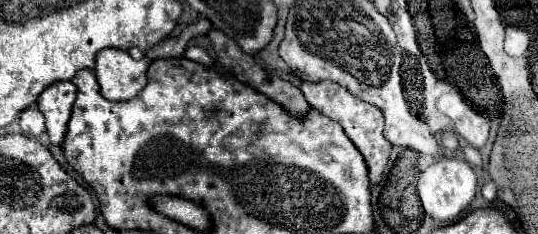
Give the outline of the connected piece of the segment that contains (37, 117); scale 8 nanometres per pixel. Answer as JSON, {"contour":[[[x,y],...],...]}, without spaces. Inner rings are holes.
{"contour":[[[30,107],[30,109],[24,109],[20,113],[20,127],[26,135],[32,135],[32,137],[38,137],[46,131],[44,127],[44,115],[36,109],[36,107]]]}

